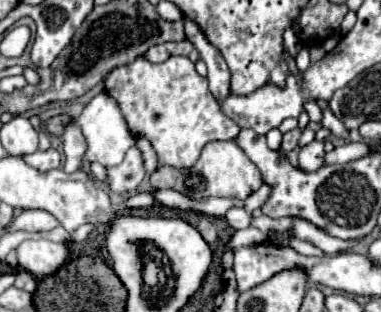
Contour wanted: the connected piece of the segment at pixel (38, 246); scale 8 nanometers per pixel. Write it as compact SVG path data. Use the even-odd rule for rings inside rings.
M47 238L23 240L17 248L19 266L37 278L55 274L57 268L67 260L67 246L51 242Z

